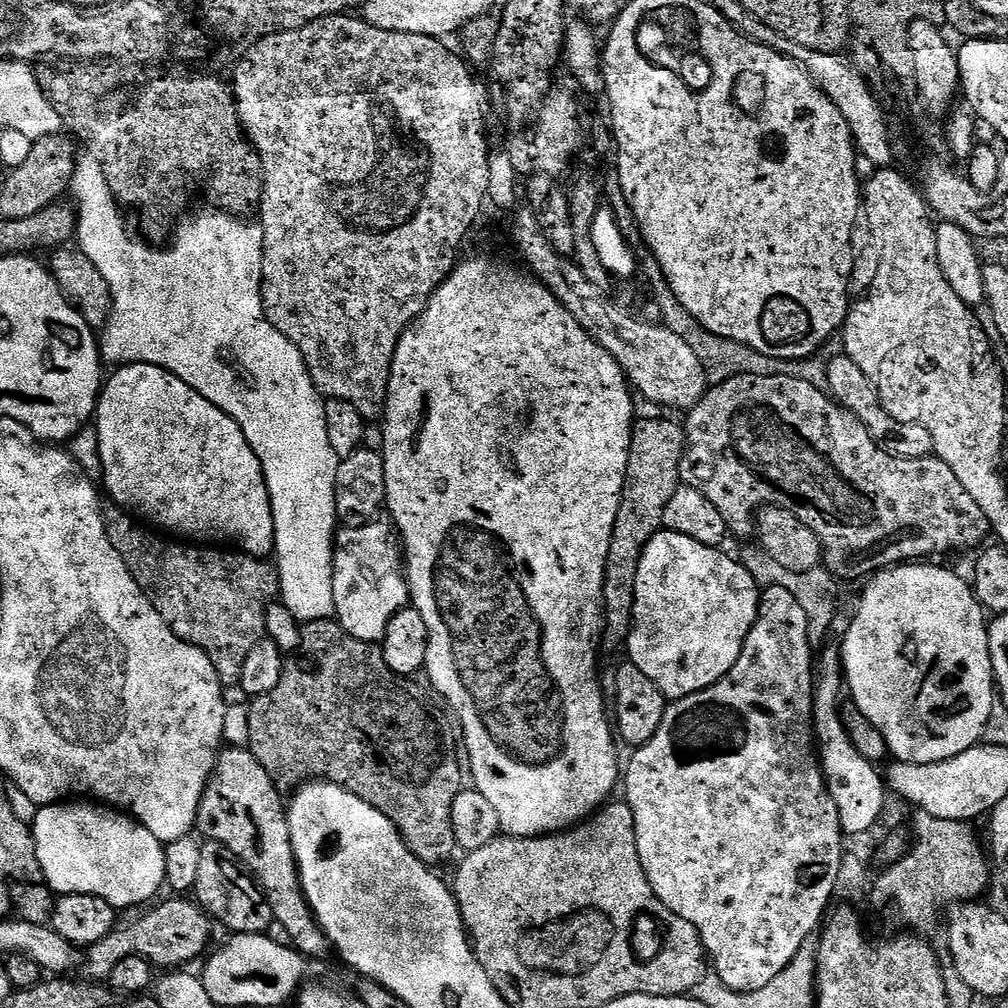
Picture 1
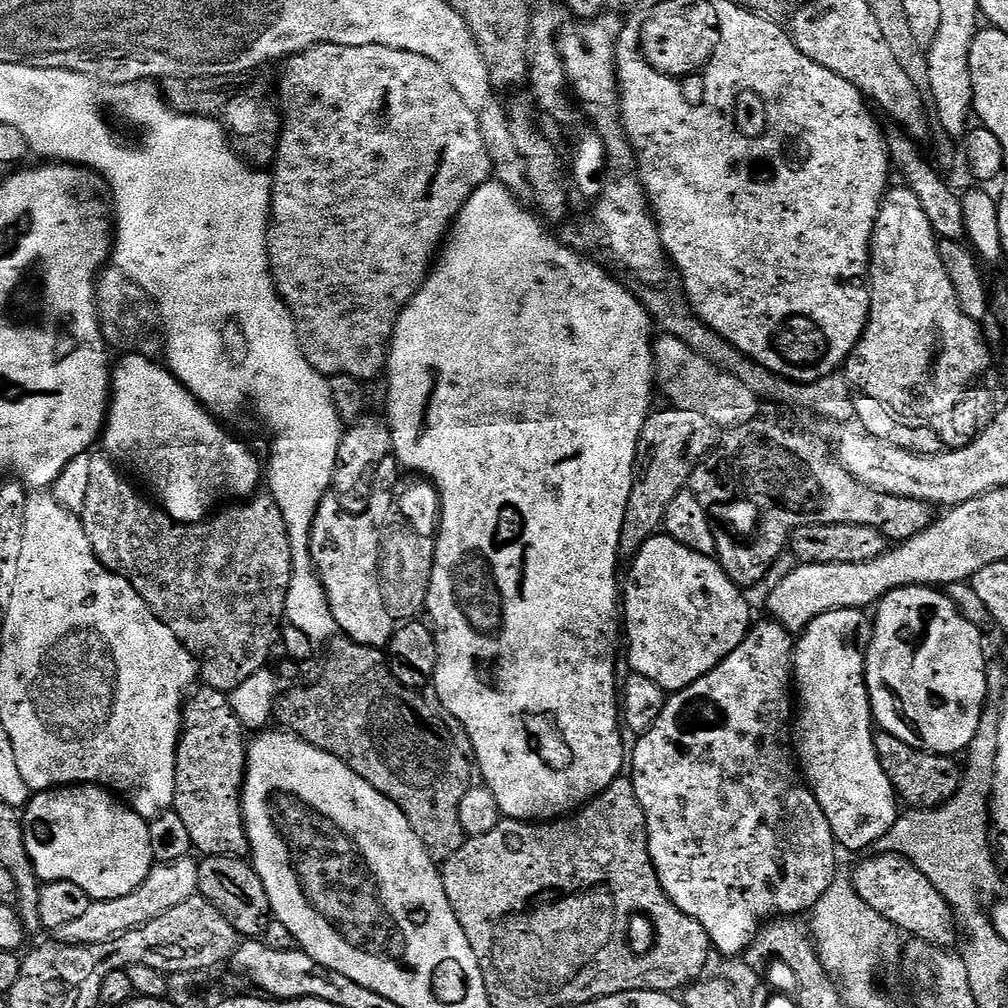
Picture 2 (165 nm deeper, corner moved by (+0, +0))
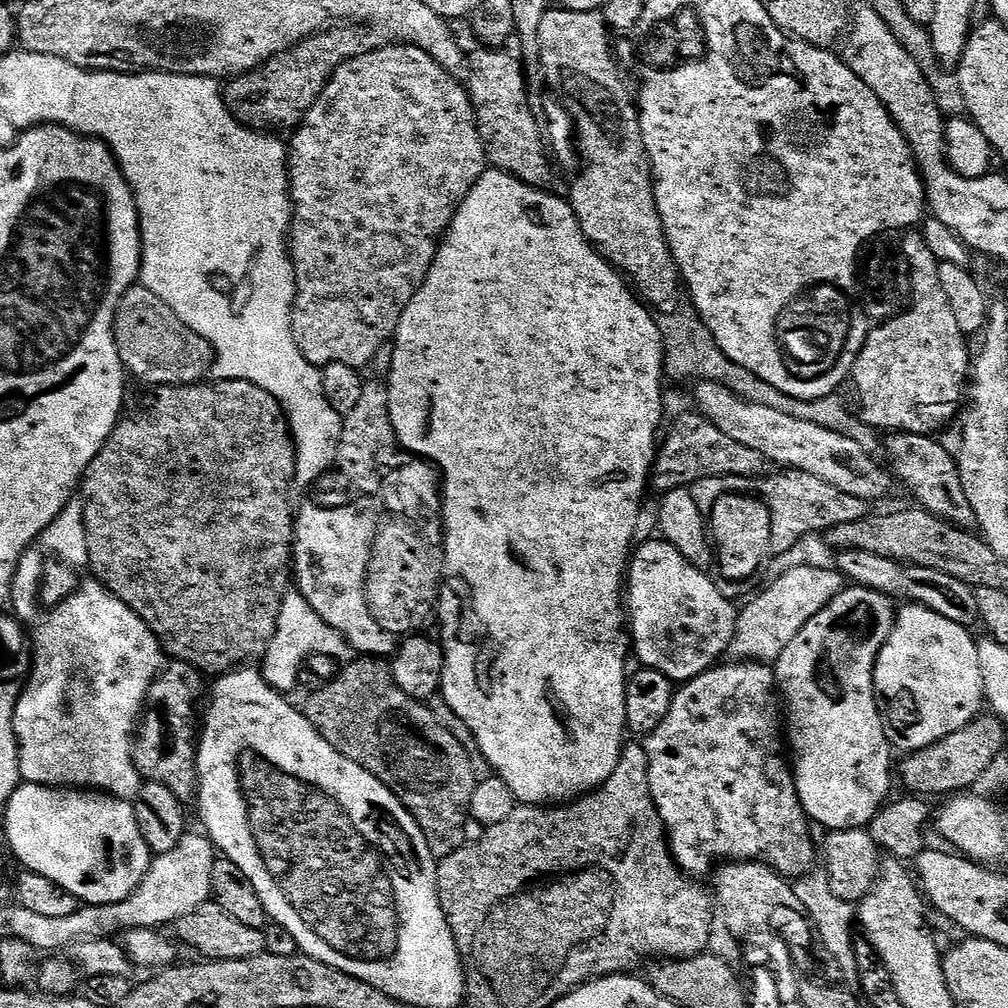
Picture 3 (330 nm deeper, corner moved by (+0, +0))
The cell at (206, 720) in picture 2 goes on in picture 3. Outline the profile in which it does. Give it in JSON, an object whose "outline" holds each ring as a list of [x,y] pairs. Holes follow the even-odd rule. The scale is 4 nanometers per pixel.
{"outline":[[[173,659],[150,686],[146,711],[138,724],[132,745],[136,769],[145,781],[157,780],[170,786],[182,802],[195,797],[198,787],[196,774],[196,746],[198,743],[198,712],[196,703],[204,688],[205,677],[200,669],[185,660]]]}

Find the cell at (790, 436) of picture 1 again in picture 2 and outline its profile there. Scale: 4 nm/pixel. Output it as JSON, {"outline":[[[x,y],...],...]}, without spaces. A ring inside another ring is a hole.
{"outline":[[[760,423],[725,435],[728,437],[719,441],[714,454],[695,468],[688,487],[698,502],[709,510],[719,509],[742,494],[743,499],[760,511],[759,528],[747,542],[741,542],[727,530],[716,538],[715,559],[742,590],[766,578],[775,560],[789,547],[792,534],[802,526],[870,526],[883,532],[889,541],[899,542],[922,534],[922,530],[932,525],[934,512],[929,505],[870,490],[865,484],[859,484],[840,465],[839,459],[832,457],[831,460],[818,441],[787,432],[776,424]]]}

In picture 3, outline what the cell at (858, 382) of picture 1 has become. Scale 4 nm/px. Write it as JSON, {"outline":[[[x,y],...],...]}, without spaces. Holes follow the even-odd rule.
{"outline":[[[894,432],[885,442],[888,451],[887,463],[900,480],[916,495],[915,503],[919,507],[935,512],[944,520],[950,520],[957,526],[968,526],[976,519],[974,510],[970,510],[970,502],[966,502],[966,494],[962,490],[962,478],[956,469],[956,456],[948,453],[931,434],[923,432]]]}

